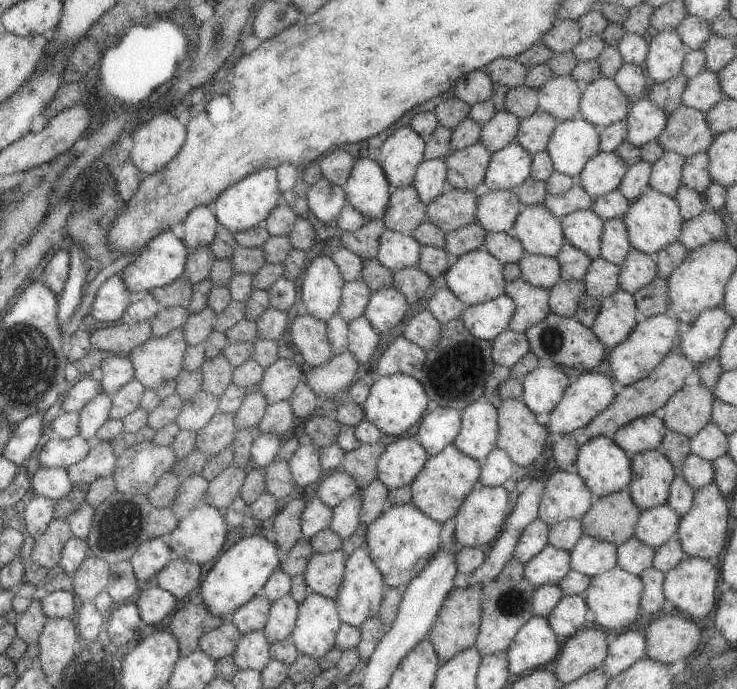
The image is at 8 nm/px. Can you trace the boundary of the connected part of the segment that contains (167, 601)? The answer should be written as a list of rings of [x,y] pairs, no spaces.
[[[140,587],[131,601],[136,605],[142,625],[150,626],[155,626],[172,614],[177,604],[177,600],[171,594],[158,587]]]

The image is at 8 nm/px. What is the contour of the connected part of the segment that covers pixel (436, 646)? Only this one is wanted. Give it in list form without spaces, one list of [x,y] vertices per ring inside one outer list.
[[[455,586],[443,598],[439,613],[425,636],[431,644],[440,662],[451,659],[459,652],[474,645],[481,619],[481,590],[480,586],[461,588]]]

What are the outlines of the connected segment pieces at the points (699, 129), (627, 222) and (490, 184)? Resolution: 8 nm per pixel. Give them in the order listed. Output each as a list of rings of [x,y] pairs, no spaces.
[[[679,105],[666,118],[663,131],[656,139],[663,151],[691,157],[693,154],[704,153],[710,146],[714,135],[707,126],[705,113]]]
[[[650,188],[630,203],[627,212],[621,218],[626,229],[630,249],[652,256],[667,244],[678,241],[677,236],[683,224],[677,202],[672,197]]]
[[[511,142],[504,148],[491,153],[484,175],[484,186],[489,190],[513,190],[529,177],[531,155],[519,144]]]

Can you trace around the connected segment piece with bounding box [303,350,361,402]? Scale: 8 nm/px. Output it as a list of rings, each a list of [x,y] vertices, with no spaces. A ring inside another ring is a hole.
[[[345,350],[331,358],[325,366],[311,368],[307,374],[303,374],[303,381],[313,393],[323,400],[335,400],[338,392],[351,385],[351,382],[359,375],[361,366],[357,363],[355,354]]]

